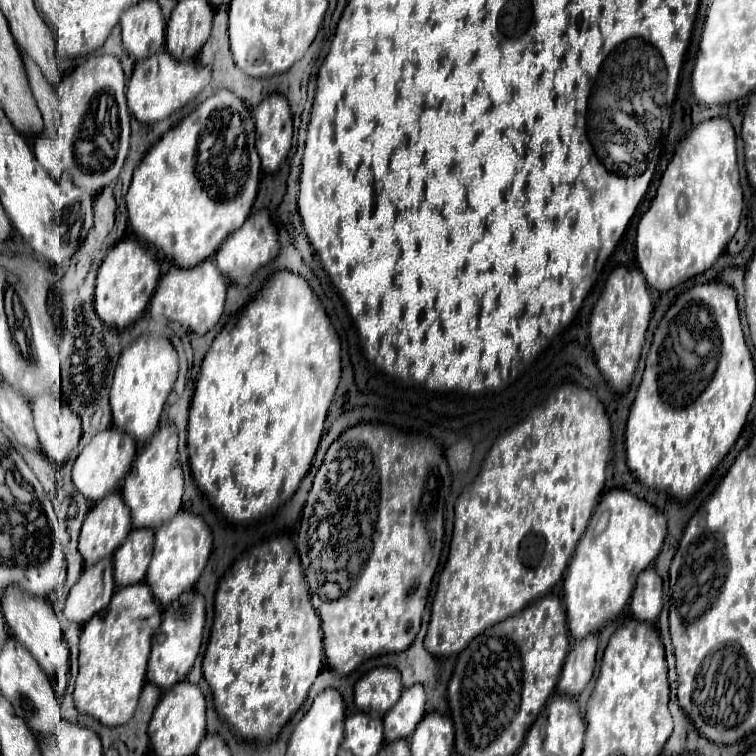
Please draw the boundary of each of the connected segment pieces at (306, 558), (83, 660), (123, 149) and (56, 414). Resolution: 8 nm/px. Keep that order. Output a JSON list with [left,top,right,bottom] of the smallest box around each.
[[297,423,451,675],[73,583,161,727],[23,55,131,193],[33,397,81,467]]

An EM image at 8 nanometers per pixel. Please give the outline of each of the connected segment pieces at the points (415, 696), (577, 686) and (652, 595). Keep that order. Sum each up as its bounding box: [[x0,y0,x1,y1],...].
[[383,685,425,743],[557,633,597,697],[631,567,663,623]]

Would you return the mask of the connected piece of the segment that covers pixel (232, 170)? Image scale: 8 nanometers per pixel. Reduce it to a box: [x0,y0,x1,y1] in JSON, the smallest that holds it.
[125,89,261,267]

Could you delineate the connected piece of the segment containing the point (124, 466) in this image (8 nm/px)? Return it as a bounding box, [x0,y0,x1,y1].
[73,427,137,503]

